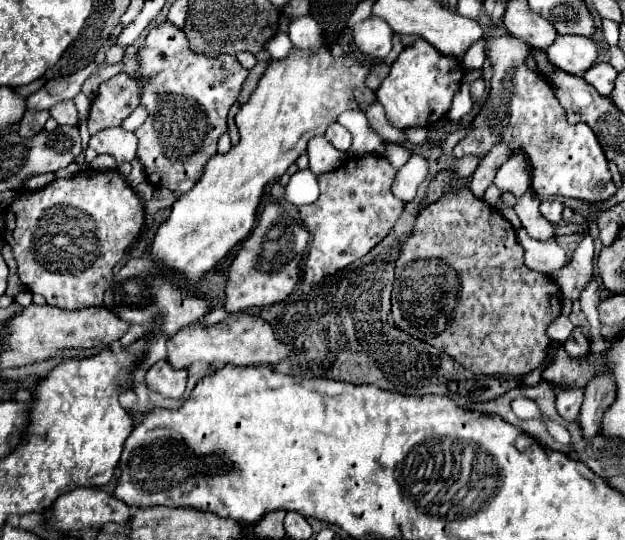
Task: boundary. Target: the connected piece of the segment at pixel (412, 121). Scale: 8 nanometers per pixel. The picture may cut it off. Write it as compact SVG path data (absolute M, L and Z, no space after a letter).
M416 39L398 55L390 73L380 83L376 97L386 109L386 119L396 129L424 127L424 111L450 111L452 97L458 93L462 79L464 71L458 59L442 55L424 39Z

